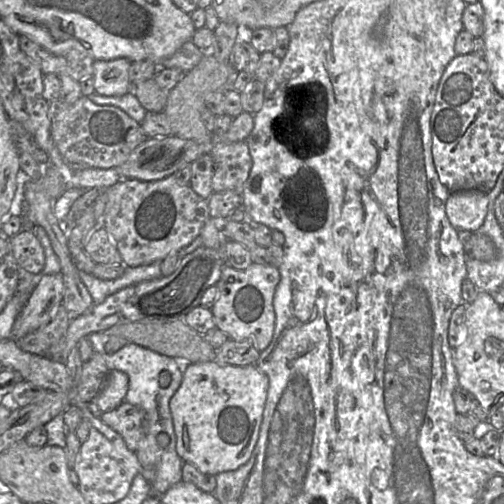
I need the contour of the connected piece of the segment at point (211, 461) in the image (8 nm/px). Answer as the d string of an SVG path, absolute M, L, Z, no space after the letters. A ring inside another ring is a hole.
M217 361L183 366L183 380L170 400L176 451L185 463L216 476L245 464L256 446L269 379L257 365L235 366Z

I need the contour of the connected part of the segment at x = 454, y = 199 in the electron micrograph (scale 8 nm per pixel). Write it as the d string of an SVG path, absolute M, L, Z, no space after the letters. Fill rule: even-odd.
M480 190L452 191L446 201L450 223L461 233L478 231L488 213L488 193Z

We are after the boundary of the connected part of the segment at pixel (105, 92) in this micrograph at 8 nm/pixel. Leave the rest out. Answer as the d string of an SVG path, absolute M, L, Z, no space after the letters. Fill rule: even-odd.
M127 58L96 60L92 76L95 93L101 96L122 96L133 91L129 79L131 63Z

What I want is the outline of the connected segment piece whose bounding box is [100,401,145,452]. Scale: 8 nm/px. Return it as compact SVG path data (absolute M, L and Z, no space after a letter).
M123 401L117 408L101 413L100 419L123 438L128 449L138 450L145 435L145 413L141 408Z

